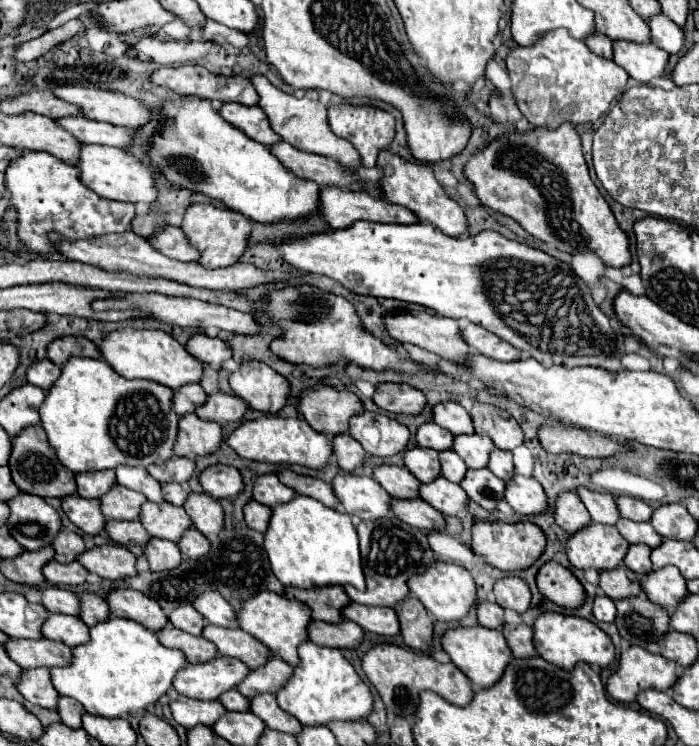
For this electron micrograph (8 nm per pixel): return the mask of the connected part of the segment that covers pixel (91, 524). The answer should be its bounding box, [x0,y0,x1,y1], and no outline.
[62,496,106,536]

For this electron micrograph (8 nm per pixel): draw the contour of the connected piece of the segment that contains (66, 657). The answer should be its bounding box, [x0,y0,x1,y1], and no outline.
[6,640,72,670]

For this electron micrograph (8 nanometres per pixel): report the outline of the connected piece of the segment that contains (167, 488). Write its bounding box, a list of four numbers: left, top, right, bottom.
[162,484,190,506]

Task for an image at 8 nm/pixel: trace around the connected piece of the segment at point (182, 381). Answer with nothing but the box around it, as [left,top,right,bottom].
[100,330,204,390]

